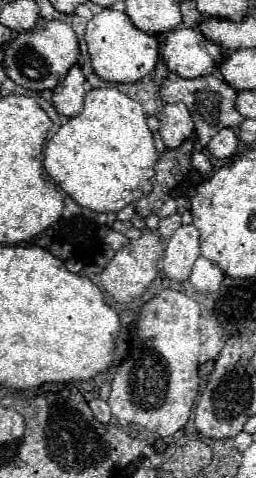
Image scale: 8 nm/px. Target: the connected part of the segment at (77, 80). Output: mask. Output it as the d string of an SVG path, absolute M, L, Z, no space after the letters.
M77 65L69 69L65 79L53 91L53 103L61 115L75 117L83 107L85 97L85 75Z

